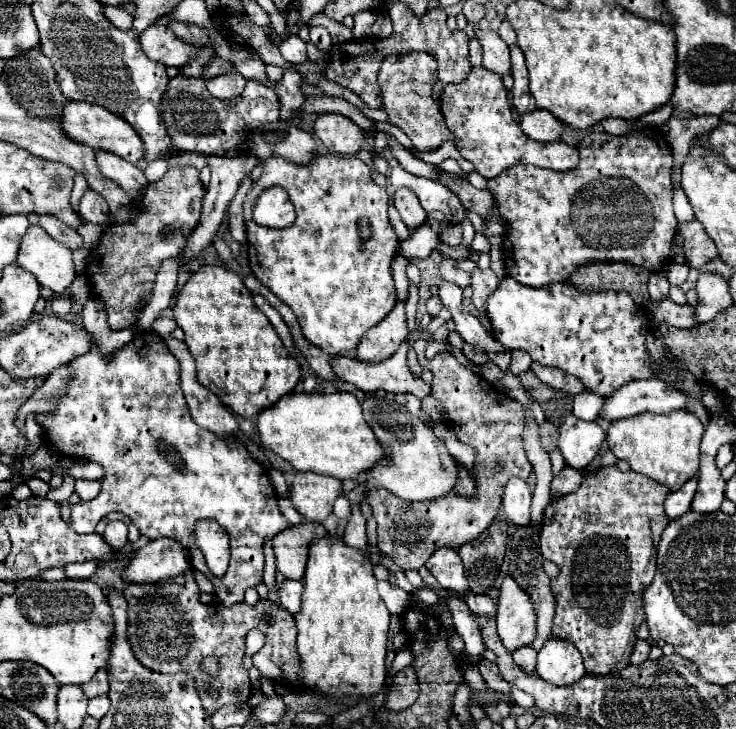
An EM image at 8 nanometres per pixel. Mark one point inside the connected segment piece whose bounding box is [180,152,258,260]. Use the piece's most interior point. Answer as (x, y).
(227, 173)

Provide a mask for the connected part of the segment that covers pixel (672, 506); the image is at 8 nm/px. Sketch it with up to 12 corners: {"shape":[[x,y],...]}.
{"shape":[[698,476],[680,490],[668,494],[664,502],[670,520],[690,510],[698,488]]}

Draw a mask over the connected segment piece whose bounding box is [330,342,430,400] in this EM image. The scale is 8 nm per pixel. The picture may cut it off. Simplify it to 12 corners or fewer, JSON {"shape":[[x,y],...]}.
{"shape":[[408,342],[378,364],[332,356],[338,378],[362,392],[412,392],[420,400],[430,384],[406,364]]}

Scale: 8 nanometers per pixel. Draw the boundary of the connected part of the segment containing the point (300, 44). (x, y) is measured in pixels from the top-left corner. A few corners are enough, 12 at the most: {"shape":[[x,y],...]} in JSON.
{"shape":[[300,36],[282,40],[280,54],[290,64],[306,62]]}

